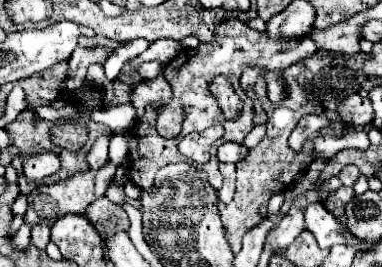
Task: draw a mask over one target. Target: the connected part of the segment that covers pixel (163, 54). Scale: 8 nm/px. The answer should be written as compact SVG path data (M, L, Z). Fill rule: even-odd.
M159 38L155 42L151 42L151 46L139 54L137 58L130 60L133 66L142 62L149 62L149 60L159 60L161 64L169 64L181 50L181 44L171 40L171 38Z

